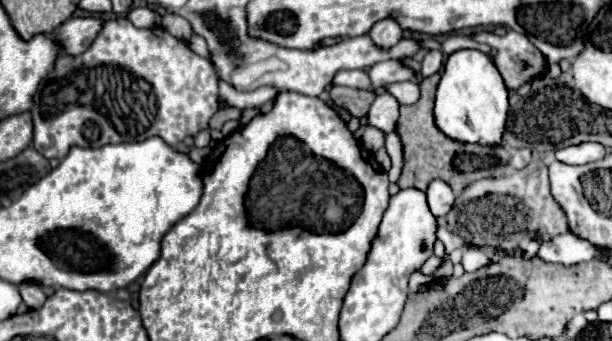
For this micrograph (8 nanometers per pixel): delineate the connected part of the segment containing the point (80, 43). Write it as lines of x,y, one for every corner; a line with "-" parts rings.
94,16
70,18
60,28
56,28
54,36
60,40
64,54
76,56
76,54
82,54
94,42
102,26
104,22

